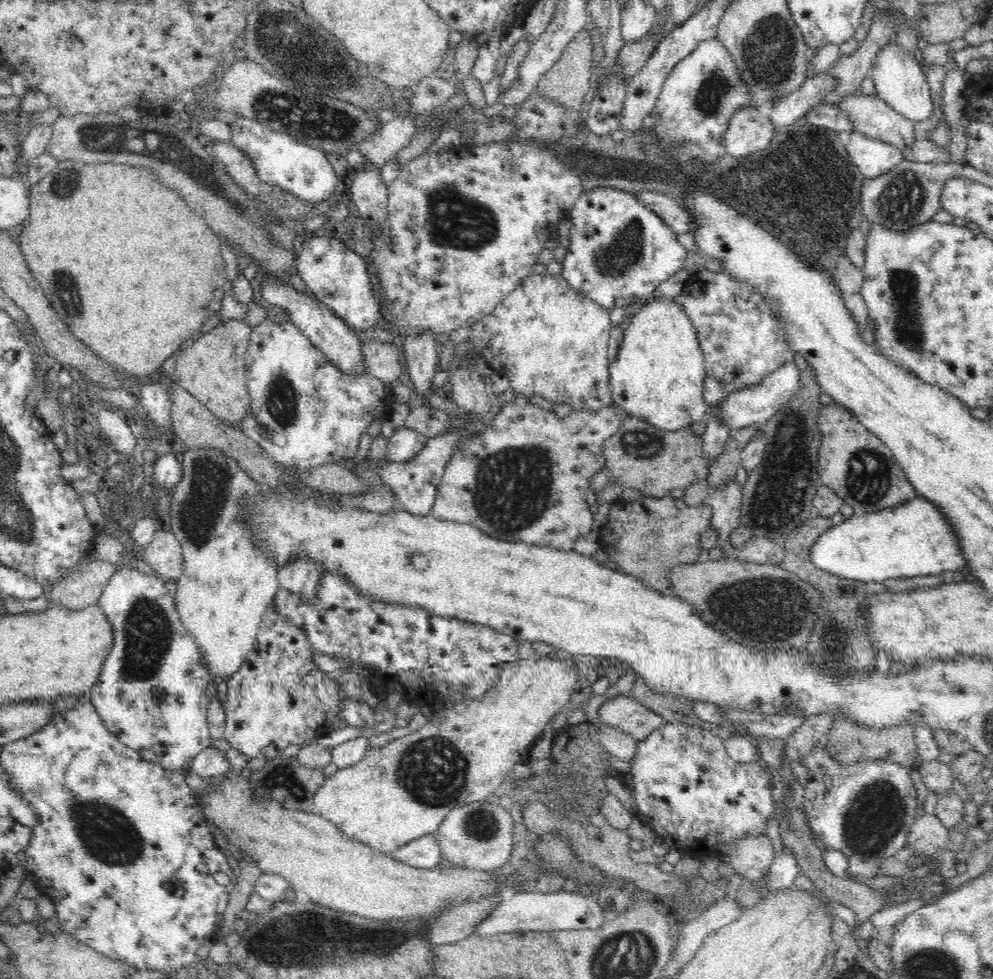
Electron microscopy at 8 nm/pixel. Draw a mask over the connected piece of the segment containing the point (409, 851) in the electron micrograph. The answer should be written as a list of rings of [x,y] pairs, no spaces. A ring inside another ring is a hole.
[[[434,833],[408,842],[390,855],[397,861],[421,869],[431,869],[442,862],[442,853]]]

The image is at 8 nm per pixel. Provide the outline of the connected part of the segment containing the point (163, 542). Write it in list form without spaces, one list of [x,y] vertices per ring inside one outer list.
[[[156,531],[154,540],[142,553],[142,559],[164,580],[178,580],[183,571],[184,558],[180,543],[172,531]]]

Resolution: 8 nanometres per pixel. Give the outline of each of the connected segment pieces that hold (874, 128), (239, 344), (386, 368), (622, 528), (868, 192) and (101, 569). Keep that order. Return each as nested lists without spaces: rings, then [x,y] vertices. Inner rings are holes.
[[[858,88],[849,97],[838,101],[834,105],[847,114],[848,120],[852,123],[853,131],[860,132],[866,137],[880,139],[896,146],[900,151],[910,148],[918,140],[913,121],[896,112],[878,95],[866,95],[861,88]]]
[[[225,318],[202,336],[195,336],[176,356],[172,379],[194,395],[216,418],[237,426],[250,406],[245,354],[253,328],[244,320]]]
[[[377,338],[361,341],[363,365],[366,375],[383,380],[387,385],[405,378],[404,360],[400,362],[400,352],[392,343],[381,342]]]
[[[642,496],[634,502],[615,504],[610,510],[608,524],[600,534],[597,533],[597,538],[609,559],[616,562],[623,573],[666,593],[671,589],[669,574],[672,568],[705,558],[700,547],[700,535],[712,528],[712,516],[709,505],[690,507],[683,498]]]
[[[904,159],[886,174],[864,178],[861,183],[861,207],[870,224],[882,224],[893,231],[906,232],[932,221],[941,208],[941,194],[950,178],[974,176],[976,172],[967,163],[926,163]]]
[[[88,558],[87,564],[69,572],[47,590],[50,604],[59,604],[70,610],[82,610],[96,605],[110,577],[119,569],[100,559]]]

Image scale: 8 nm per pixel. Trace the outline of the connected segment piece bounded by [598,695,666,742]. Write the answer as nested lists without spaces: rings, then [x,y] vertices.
[[[616,695],[607,699],[600,706],[598,714],[603,724],[629,734],[637,742],[666,724],[662,716],[646,708],[631,695]]]

